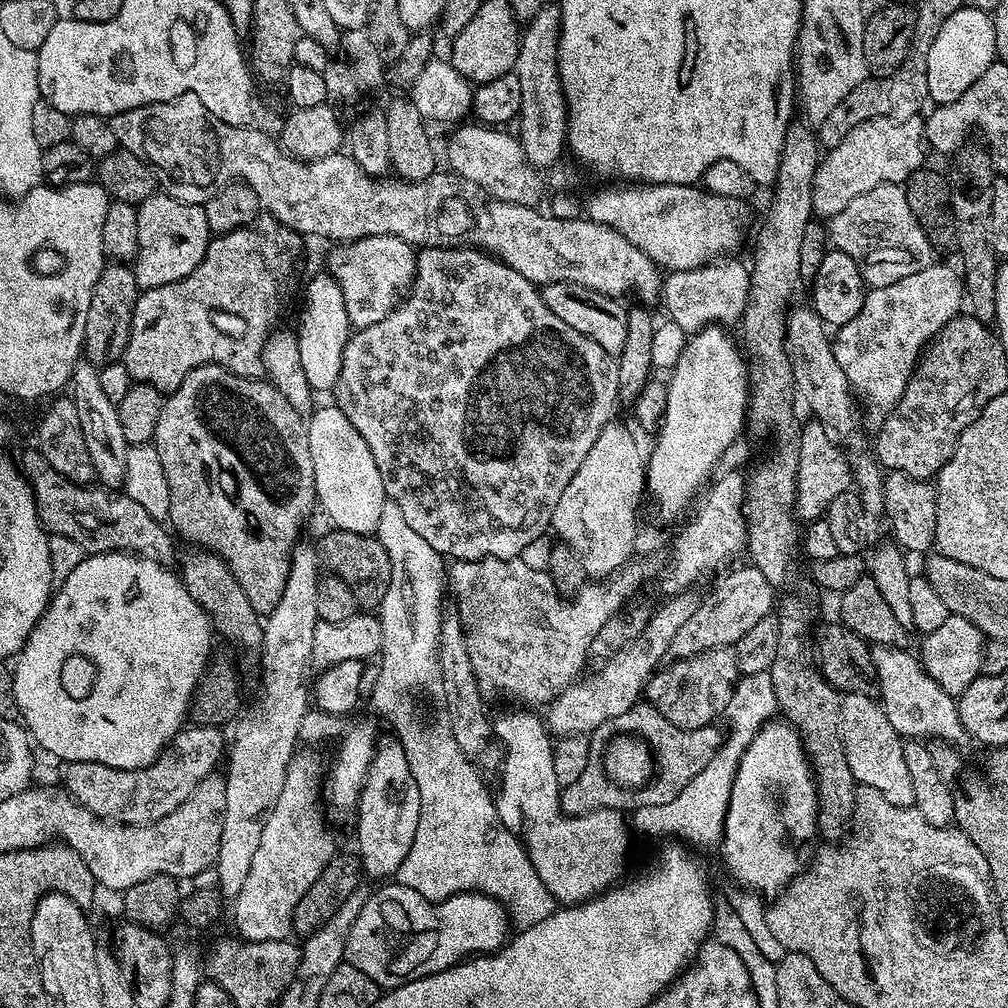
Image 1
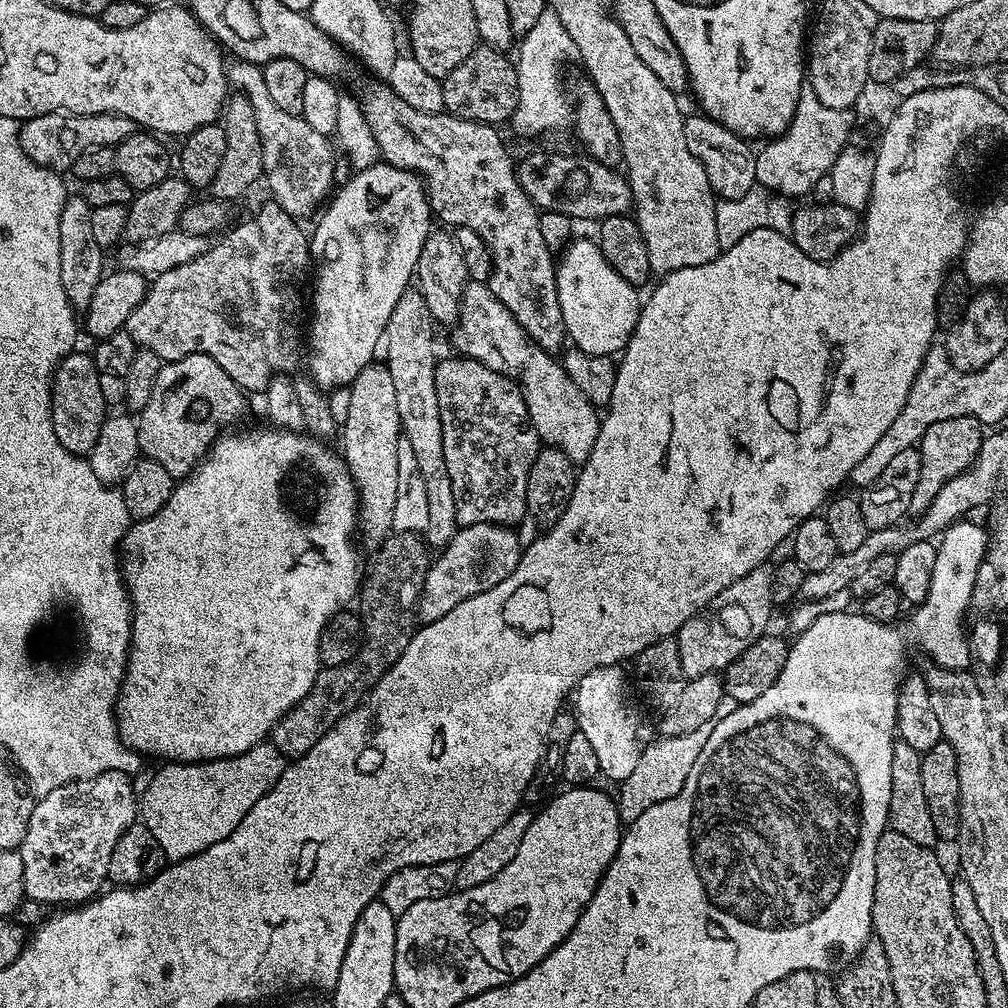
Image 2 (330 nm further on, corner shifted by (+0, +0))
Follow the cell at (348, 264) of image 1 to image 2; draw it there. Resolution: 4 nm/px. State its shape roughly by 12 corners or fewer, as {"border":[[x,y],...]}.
{"border":[[487,283],[464,287],[452,344],[518,381],[547,447],[577,466],[602,419]]}

